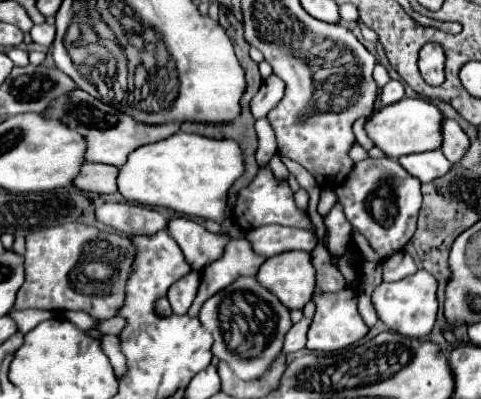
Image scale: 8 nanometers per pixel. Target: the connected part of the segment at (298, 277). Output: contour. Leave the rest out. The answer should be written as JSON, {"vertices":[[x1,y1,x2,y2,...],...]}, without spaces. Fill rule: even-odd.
{"vertices":[[286,251,268,257,256,273,256,279,290,311,302,309,314,293,314,267,310,263,310,253]]}

